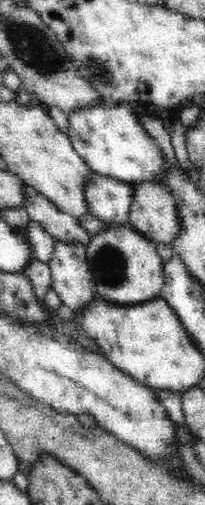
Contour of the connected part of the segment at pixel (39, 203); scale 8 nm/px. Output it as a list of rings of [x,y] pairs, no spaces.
[[[28,187],[27,208],[31,220],[39,222],[45,231],[54,239],[70,243],[82,243],[84,246],[90,242],[91,236],[78,224],[78,219],[70,213],[62,212],[54,203]]]

